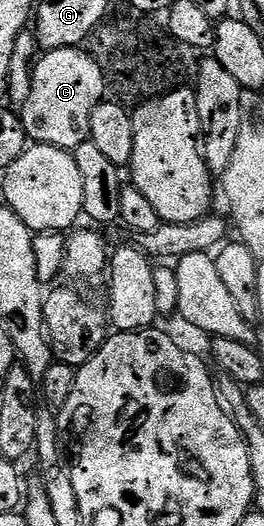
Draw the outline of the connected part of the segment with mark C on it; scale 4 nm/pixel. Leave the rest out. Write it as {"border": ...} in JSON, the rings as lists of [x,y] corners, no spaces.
{"border":[[[82,47],[43,52],[32,67],[29,98],[21,106],[28,141],[68,150],[81,146],[91,134],[89,118],[93,118],[93,110],[103,103],[108,92],[101,66]]]}

